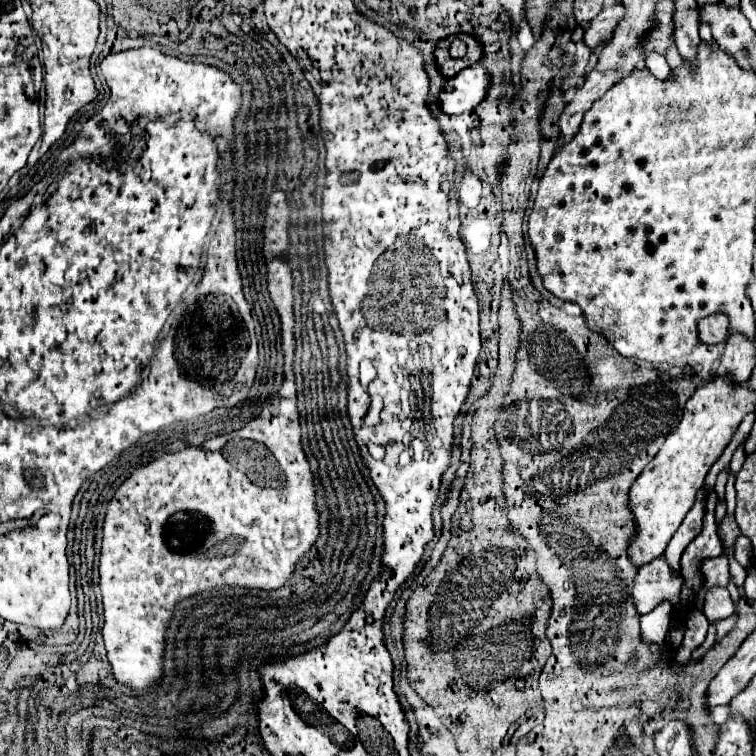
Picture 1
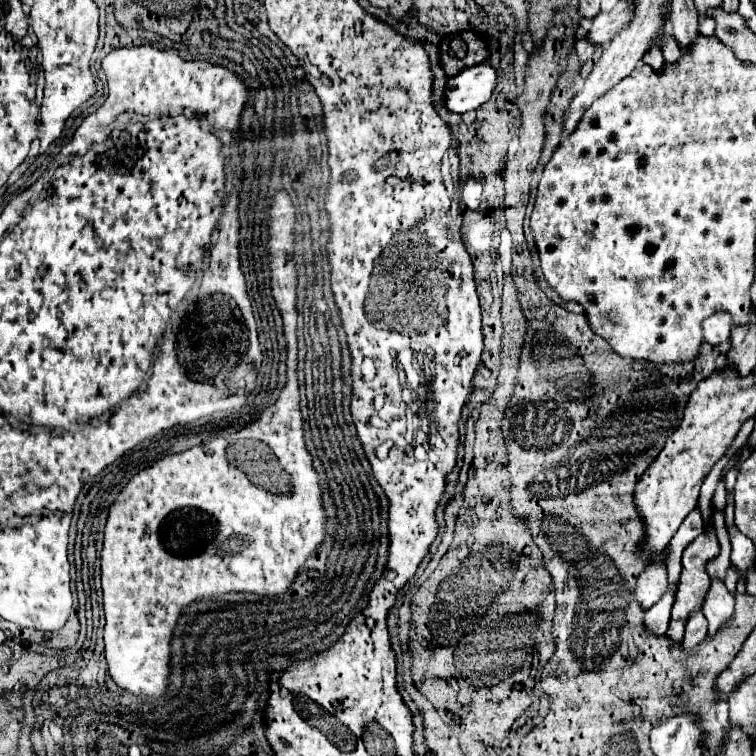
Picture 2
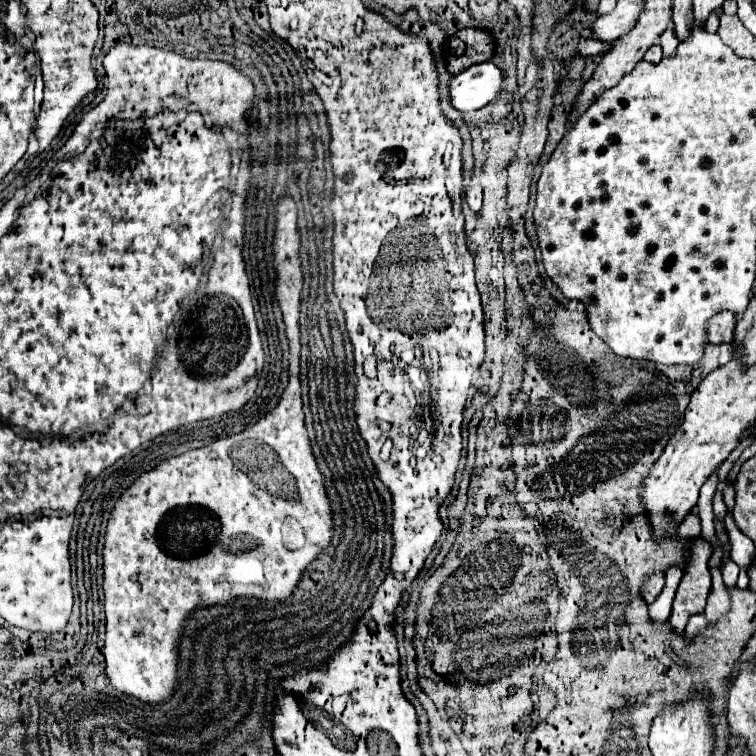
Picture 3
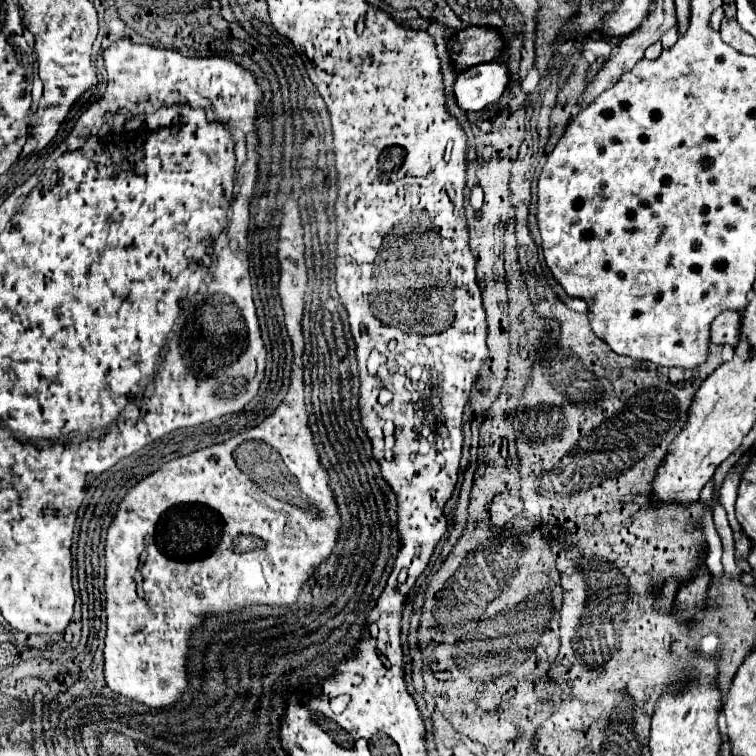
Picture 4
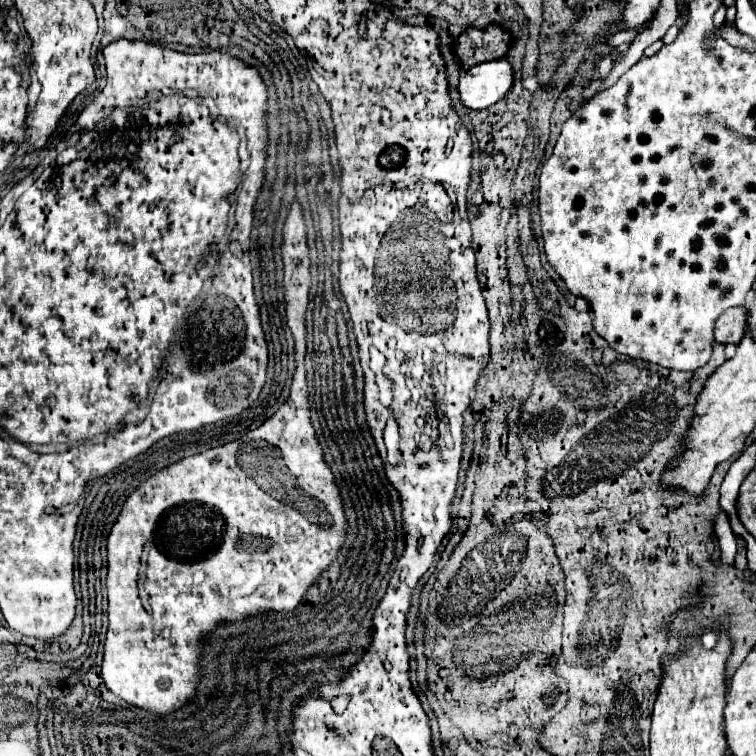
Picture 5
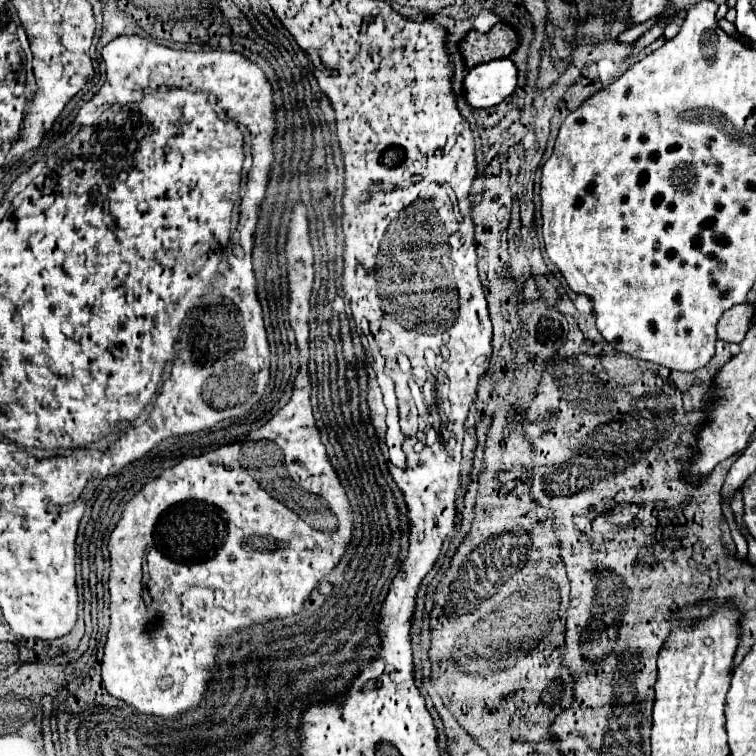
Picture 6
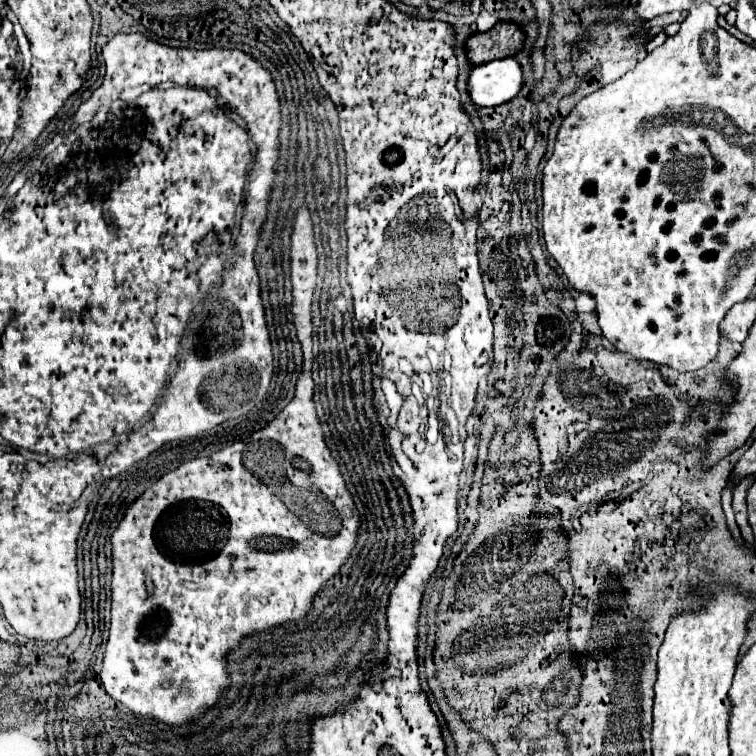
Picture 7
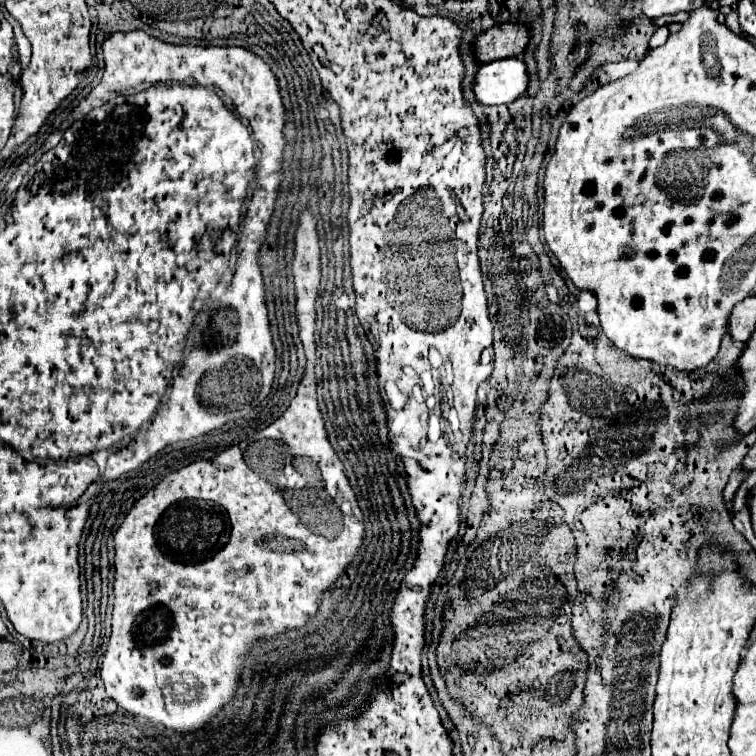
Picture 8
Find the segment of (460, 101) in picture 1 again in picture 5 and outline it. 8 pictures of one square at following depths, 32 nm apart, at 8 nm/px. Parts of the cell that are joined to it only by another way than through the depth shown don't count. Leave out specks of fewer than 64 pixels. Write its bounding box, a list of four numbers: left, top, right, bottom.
[460,58,514,110]

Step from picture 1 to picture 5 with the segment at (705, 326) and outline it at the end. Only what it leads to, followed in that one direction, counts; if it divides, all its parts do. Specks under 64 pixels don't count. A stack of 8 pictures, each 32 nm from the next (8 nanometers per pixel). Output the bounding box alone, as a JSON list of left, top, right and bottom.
[714,308,748,344]

